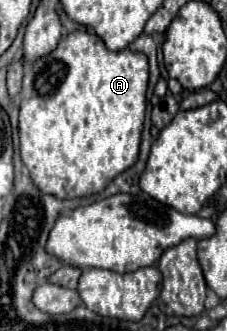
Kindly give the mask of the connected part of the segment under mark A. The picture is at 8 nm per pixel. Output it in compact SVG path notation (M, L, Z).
M87 28L63 36L57 48L25 68L19 140L21 160L41 192L81 198L103 192L139 156L149 62L143 52L111 52Z

